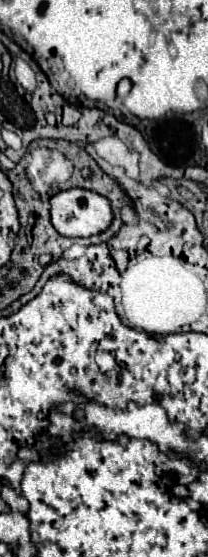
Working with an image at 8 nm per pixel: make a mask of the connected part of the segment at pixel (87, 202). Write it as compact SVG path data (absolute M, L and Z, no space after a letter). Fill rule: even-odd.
M71 188L51 196L51 224L61 236L89 238L107 230L113 220L111 204L97 192Z

